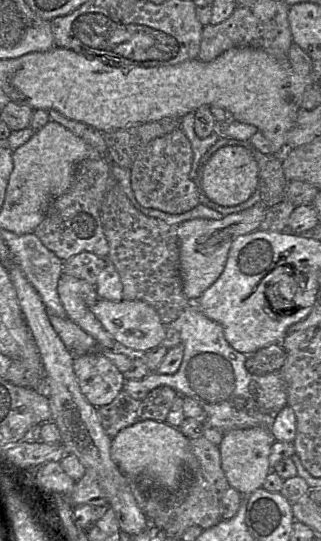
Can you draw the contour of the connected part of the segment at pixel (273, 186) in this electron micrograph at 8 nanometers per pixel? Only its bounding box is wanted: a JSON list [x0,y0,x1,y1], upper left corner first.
[195,147,288,216]

